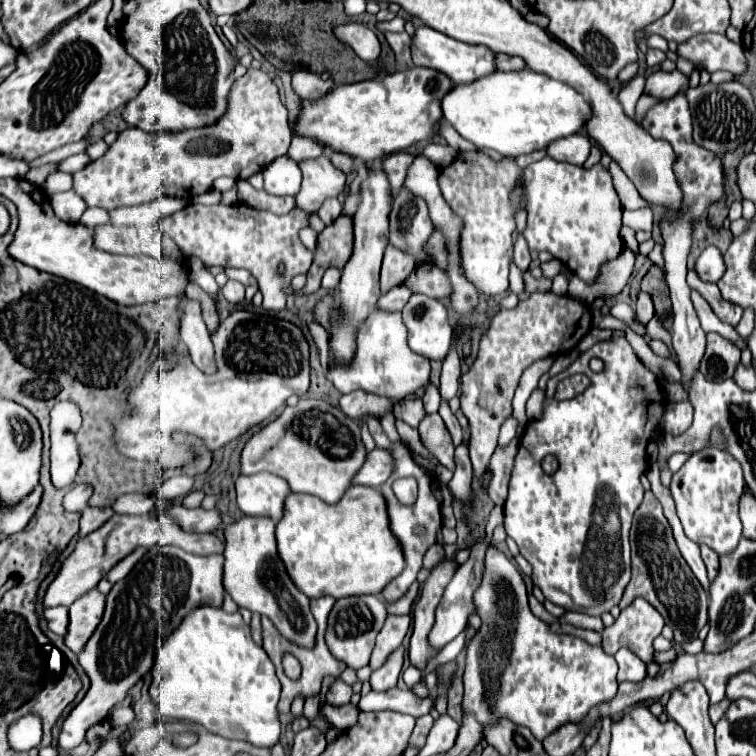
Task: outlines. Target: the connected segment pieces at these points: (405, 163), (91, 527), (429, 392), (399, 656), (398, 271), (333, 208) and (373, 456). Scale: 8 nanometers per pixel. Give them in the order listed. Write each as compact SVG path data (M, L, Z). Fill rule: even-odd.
M394 152L384 160L384 170L388 172L388 180L392 184L392 190L398 192L406 180L406 172L412 164L416 154L412 152Z
M87 506L82 512L82 518L80 518L80 538L84 538L86 534L98 530L112 514L114 514L114 510L111 507L98 508Z
M432 382L426 384L426 392L424 392L422 400L424 400L424 408L426 408L428 414L438 412L438 408L440 408L440 392Z
M398 646L394 652L390 652L390 656L386 658L386 662L372 672L370 676L370 684L372 690L388 690L392 686L396 686L398 676L402 672L402 664L404 664L404 646Z
M388 246L382 262L382 272L380 272L382 292L388 292L388 288L402 284L408 278L408 274L414 272L416 266L418 266L416 256L402 252L396 246Z
M328 198L328 200L324 200L324 204L320 206L318 216L322 218L324 224L330 224L336 216L340 216L340 210L342 210L340 200L338 200L338 198Z
M374 448L372 452L366 454L366 460L364 460L362 468L354 474L352 484L380 488L380 484L384 484L384 480L388 480L390 472L392 472L390 452Z

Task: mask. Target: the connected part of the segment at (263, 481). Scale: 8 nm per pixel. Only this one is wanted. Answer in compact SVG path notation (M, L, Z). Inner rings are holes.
M270 472L236 478L236 502L248 516L270 516L274 522L282 516L284 496L288 496L288 484Z

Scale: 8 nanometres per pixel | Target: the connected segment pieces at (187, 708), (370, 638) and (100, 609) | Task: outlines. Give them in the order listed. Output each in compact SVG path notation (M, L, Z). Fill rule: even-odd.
M212 606L194 608L180 626L158 644L152 676L154 682L150 686L150 696L166 718L196 722L218 736L244 740L260 748L270 748L278 742L280 720L276 704L280 698L280 682L274 672L274 664L264 648L252 640L250 628L238 612L226 614L222 608Z
M366 594L366 596L348 596L348 598L336 600L336 604L328 616L328 630L326 630L328 632L326 640L328 640L330 652L354 670L366 666L370 660L370 654L372 654L372 648L374 648L376 634L382 630L386 616L388 616L386 604L380 596Z
M92 590L80 596L70 606L70 626L66 636L66 646L72 652L82 652L96 626L100 624L104 614L104 596L98 590Z

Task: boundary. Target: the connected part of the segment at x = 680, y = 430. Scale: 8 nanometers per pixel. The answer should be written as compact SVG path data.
M689 401L666 404L664 432L680 436L690 428L690 424L692 424L692 404Z

